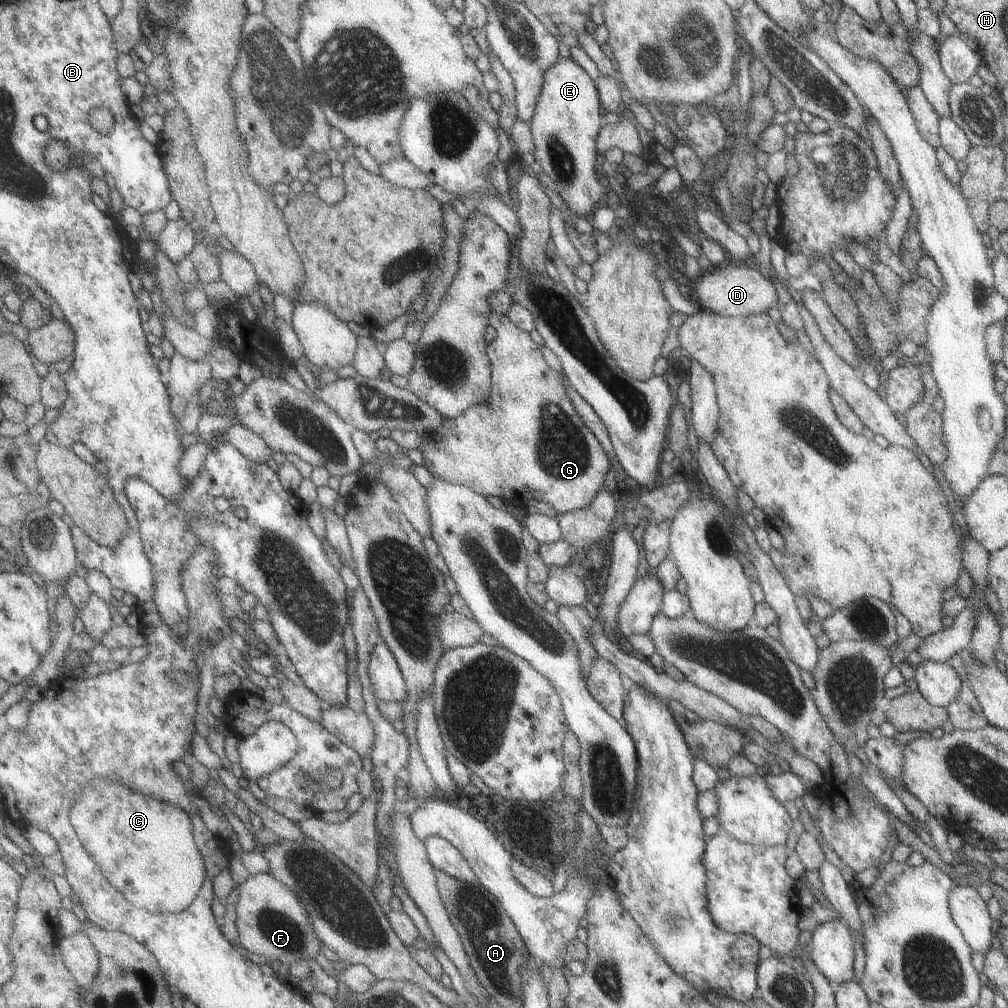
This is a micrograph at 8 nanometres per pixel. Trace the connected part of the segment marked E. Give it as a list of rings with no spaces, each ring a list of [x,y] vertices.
[[[562,57],[546,69],[529,122],[535,146],[533,155],[537,170],[566,202],[564,222],[568,228],[574,227],[576,218],[587,218],[606,194],[596,176],[596,136],[605,125],[603,116],[595,81],[571,57]]]

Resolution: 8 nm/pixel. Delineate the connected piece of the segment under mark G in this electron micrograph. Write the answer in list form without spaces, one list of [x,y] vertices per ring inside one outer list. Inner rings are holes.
[[[493,314],[490,316],[490,324],[494,326],[496,330],[496,337],[493,342],[489,344],[489,361],[492,365],[492,383],[490,384],[490,394],[486,398],[484,407],[472,407],[463,412],[461,415],[456,416],[456,418],[446,419],[444,426],[438,430],[438,432],[432,433],[431,435],[424,435],[424,448],[421,448],[421,452],[425,457],[426,468],[438,478],[442,480],[448,480],[448,482],[453,482],[454,484],[459,484],[462,486],[468,486],[468,488],[473,488],[474,492],[481,494],[482,496],[493,496],[493,497],[503,497],[506,498],[508,495],[517,494],[525,500],[526,502],[530,500],[542,500],[546,502],[556,510],[558,515],[572,512],[573,510],[580,510],[581,508],[586,508],[590,506],[590,502],[594,500],[594,497],[604,486],[604,481],[606,480],[606,472],[610,470],[610,460],[602,448],[602,444],[598,442],[594,433],[582,422],[572,400],[568,398],[566,394],[566,386],[569,385],[568,380],[560,378],[558,372],[554,372],[548,362],[544,360],[542,352],[540,352],[540,346],[532,340],[530,334],[518,328],[517,325],[513,323],[505,314]]]

